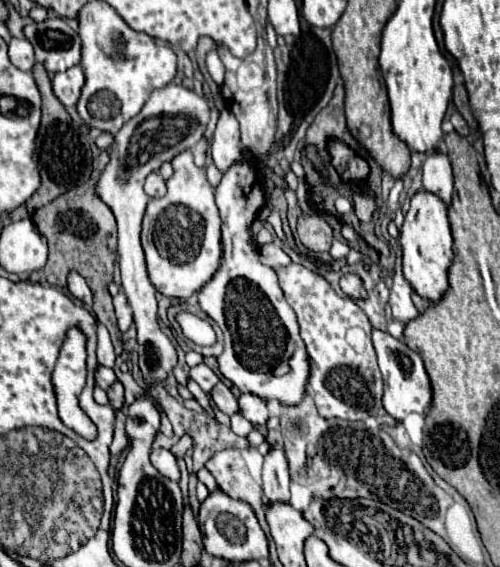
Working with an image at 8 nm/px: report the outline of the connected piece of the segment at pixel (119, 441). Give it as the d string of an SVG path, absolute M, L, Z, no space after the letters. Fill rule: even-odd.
M118 410L116 412L116 430L114 430L114 440L112 440L112 446L110 446L110 452L114 456L118 456L126 446L128 446L128 434L124 432L124 420L126 416Z

